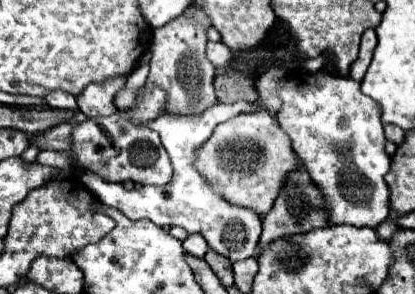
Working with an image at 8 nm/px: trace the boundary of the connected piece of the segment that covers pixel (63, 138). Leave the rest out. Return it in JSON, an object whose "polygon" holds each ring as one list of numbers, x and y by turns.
{"polygon":[[61,123,41,135,35,135,35,141,41,149,55,149,55,151,71,151,71,123]]}

